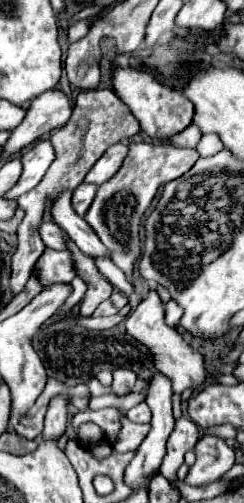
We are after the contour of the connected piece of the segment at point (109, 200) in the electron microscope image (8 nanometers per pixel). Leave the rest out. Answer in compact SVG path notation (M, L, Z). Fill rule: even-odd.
M133 142L129 144L129 154L123 160L123 166L119 172L109 178L105 184L97 188L97 196L91 204L91 208L85 214L87 224L97 232L101 242L111 252L111 260L115 266L119 266L125 276L133 274L133 268L141 256L143 244L141 244L141 220L151 206L153 198L157 196L157 190L171 182L173 178L179 178L185 174L195 162L199 160L197 150L191 148L175 148L171 144L149 144L149 142Z

